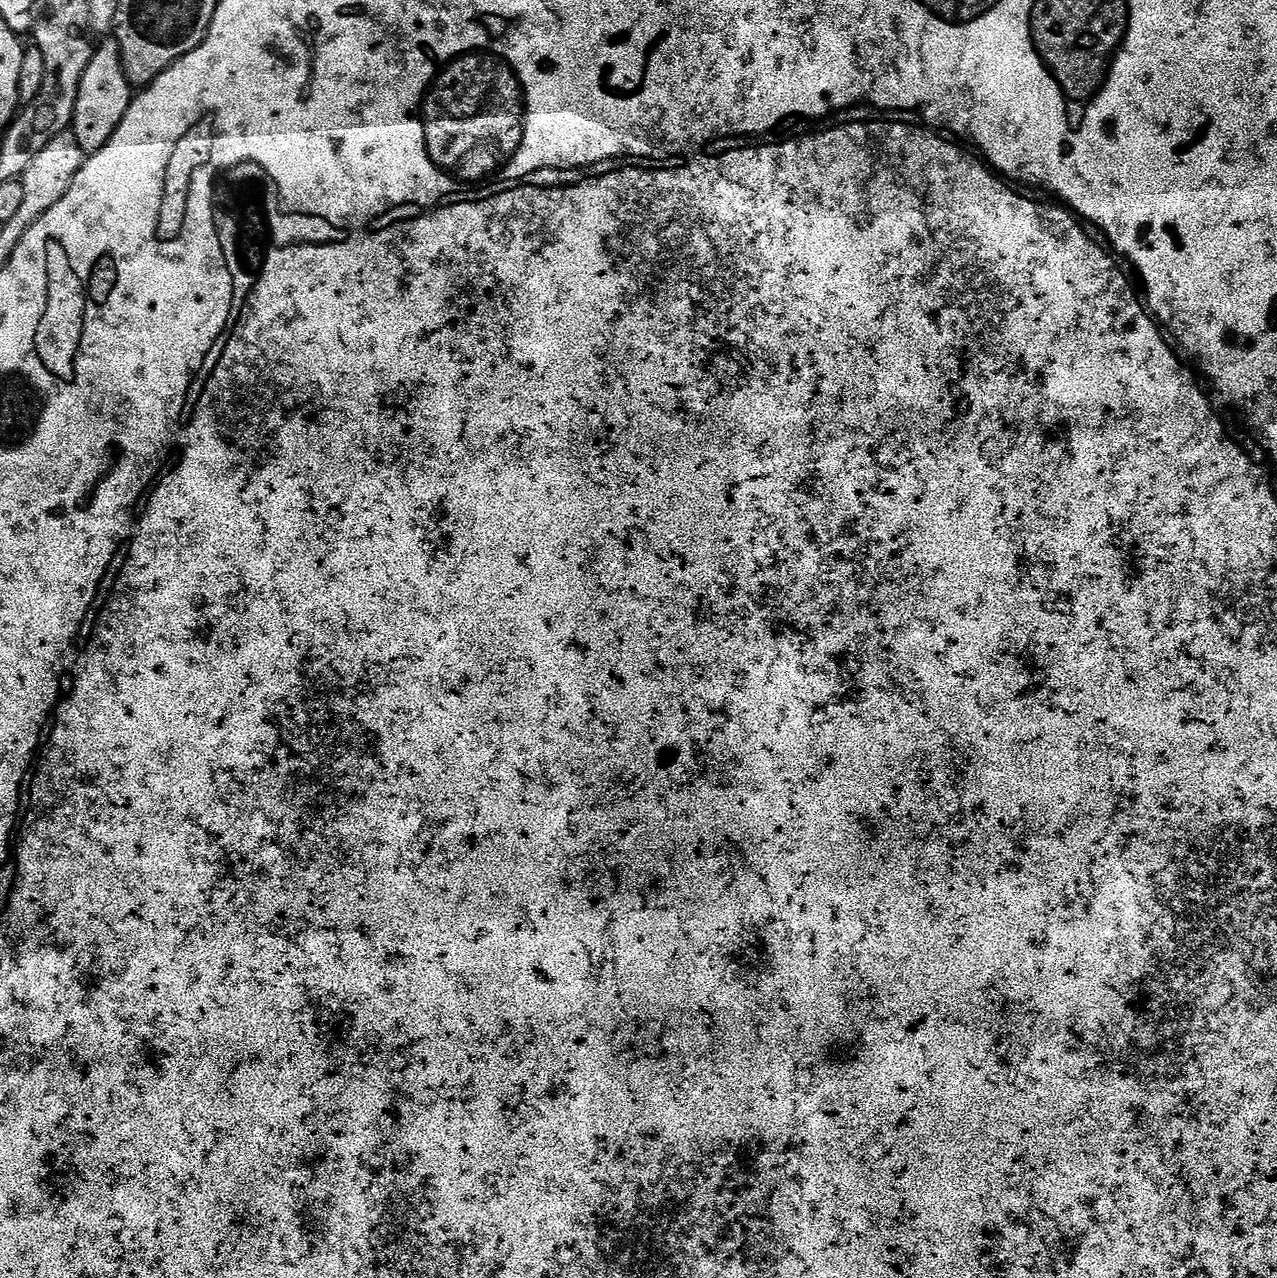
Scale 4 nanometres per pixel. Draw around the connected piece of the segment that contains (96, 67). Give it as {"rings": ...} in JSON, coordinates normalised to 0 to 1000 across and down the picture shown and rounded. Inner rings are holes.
{"rings":[[[85,30],[81,35],[76,37],[70,45],[70,52],[64,58],[64,64],[61,67],[61,80],[58,86],[58,92],[55,101],[56,106],[60,107],[61,114],[67,121],[80,117],[83,111],[92,102],[99,86],[105,77],[105,70],[100,65],[99,58],[96,55],[94,38],[90,31]]]}

